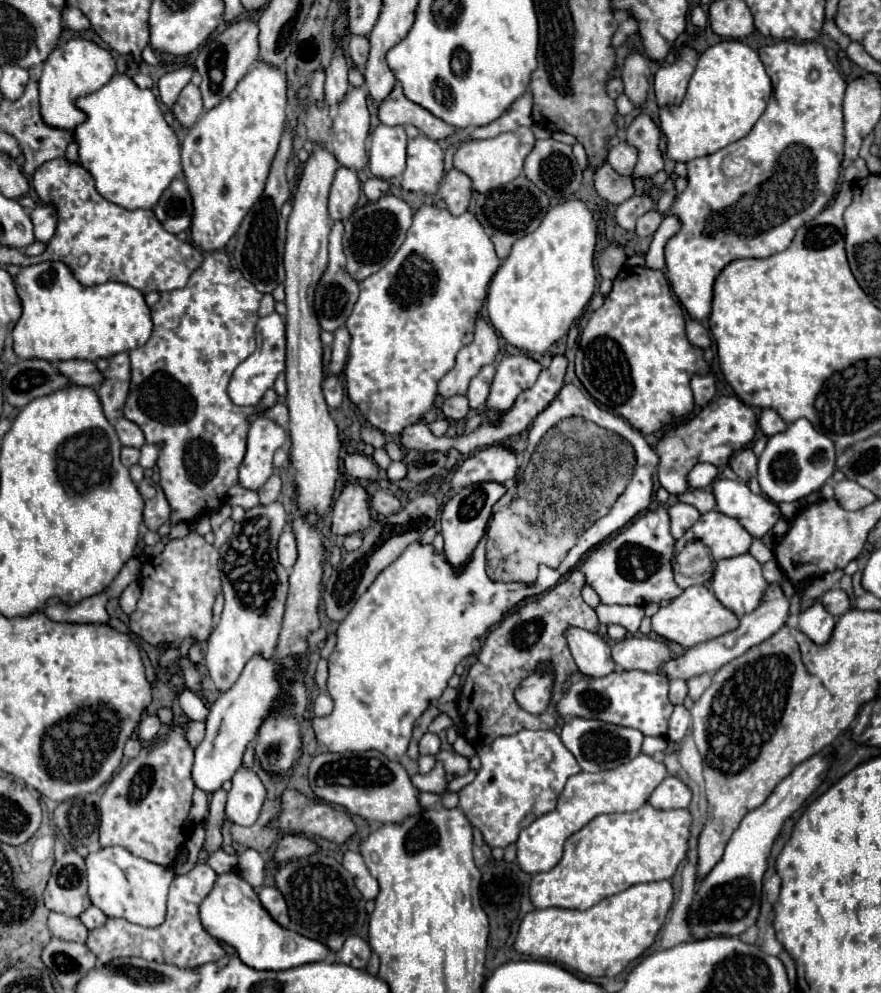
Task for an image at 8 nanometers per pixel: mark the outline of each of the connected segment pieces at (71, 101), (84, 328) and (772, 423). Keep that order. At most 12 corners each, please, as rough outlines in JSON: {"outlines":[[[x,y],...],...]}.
{"outlines":[[[84,38],[60,44],[38,82],[42,120],[74,130],[74,106],[110,82],[112,54]],[[62,262],[16,276],[18,358],[112,358],[152,334],[144,296]],[[764,408],[760,428],[766,436],[786,430],[786,422],[772,408]]]}

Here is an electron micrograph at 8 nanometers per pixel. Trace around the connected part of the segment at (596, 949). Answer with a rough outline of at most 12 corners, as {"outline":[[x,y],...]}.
{"outline":[[670,880],[588,910],[534,910],[514,948],[616,976],[652,946]]}

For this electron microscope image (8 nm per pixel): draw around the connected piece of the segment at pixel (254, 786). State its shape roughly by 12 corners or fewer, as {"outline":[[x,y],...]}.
{"outline":[[240,766],[232,778],[226,820],[252,826],[266,790]]}

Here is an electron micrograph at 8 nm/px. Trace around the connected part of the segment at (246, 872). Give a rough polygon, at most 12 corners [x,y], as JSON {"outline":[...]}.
{"outline":[[256,850],[238,856],[238,874],[252,888],[260,888],[266,862]]}

